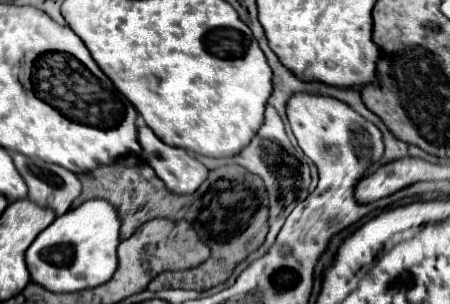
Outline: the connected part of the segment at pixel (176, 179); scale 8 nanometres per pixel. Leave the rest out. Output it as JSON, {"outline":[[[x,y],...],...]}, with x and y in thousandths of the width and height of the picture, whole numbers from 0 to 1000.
{"outline":[[[304,388],[300,414],[304,461],[313,474],[313,526],[344,559],[344,572],[367,599],[371,625],[389,638],[433,632],[460,586],[460,553],[407,487],[358,467],[318,401],[318,388]]]}

